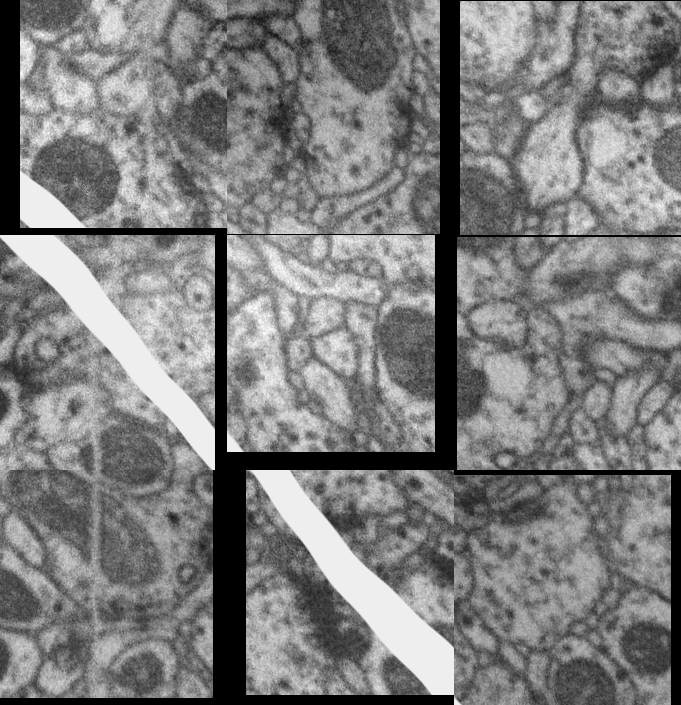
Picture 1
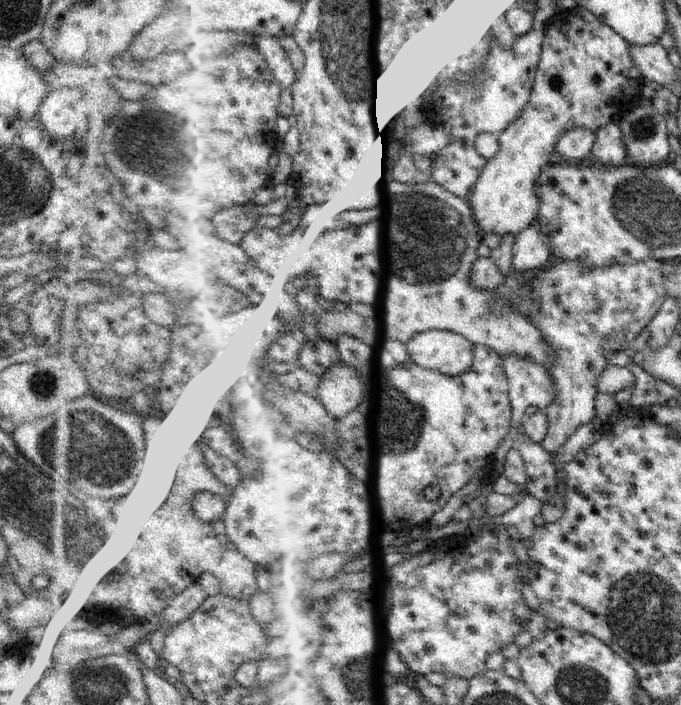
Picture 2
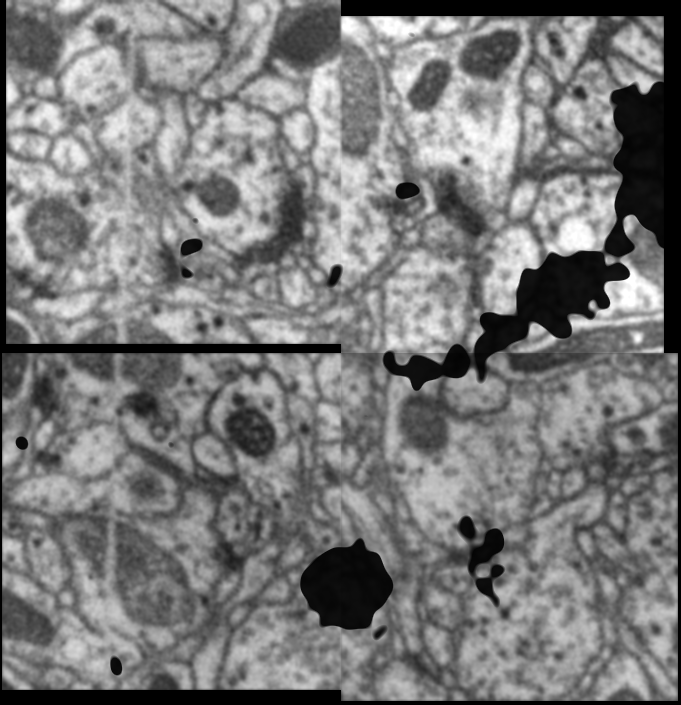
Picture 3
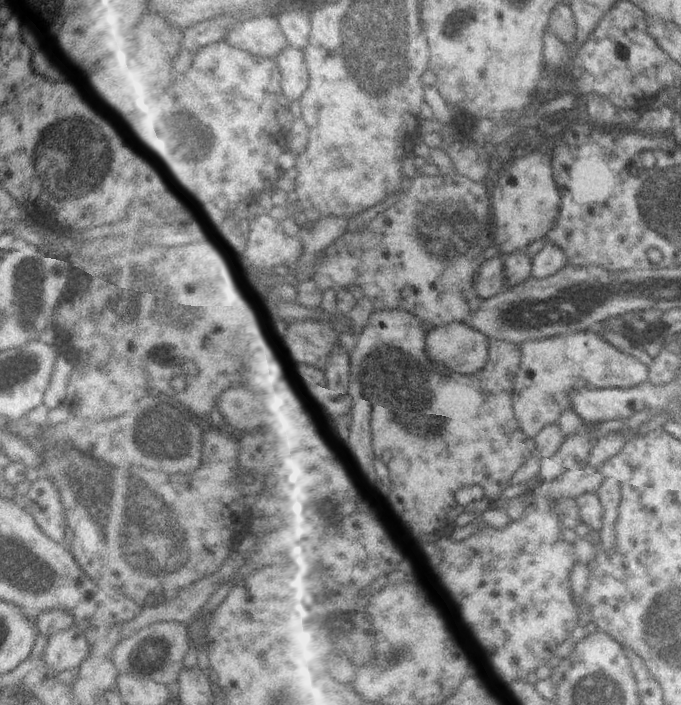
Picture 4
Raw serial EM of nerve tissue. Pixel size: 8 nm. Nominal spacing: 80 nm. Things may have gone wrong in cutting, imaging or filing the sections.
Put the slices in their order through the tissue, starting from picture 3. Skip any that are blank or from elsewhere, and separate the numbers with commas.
3, 4, 1, 2

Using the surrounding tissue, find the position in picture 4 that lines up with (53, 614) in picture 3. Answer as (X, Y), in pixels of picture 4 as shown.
(54, 561)

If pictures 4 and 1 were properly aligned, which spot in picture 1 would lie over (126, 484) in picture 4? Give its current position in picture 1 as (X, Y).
(101, 503)

